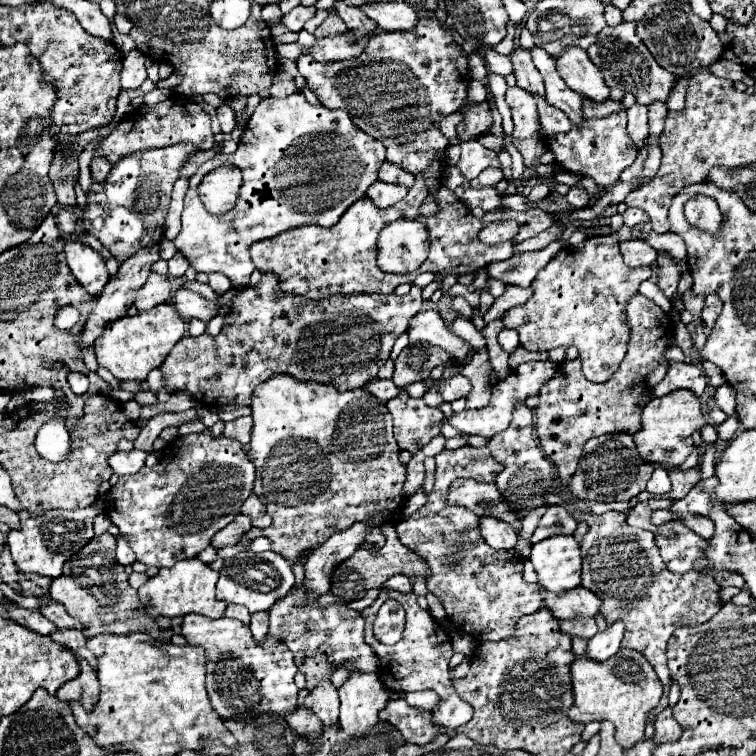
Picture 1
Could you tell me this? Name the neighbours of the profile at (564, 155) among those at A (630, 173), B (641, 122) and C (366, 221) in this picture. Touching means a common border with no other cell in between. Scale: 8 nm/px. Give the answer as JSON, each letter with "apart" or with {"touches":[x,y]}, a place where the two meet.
{"A":{"touches":[629,166]},"B":{"touches":[629,134]},"C":"apart"}

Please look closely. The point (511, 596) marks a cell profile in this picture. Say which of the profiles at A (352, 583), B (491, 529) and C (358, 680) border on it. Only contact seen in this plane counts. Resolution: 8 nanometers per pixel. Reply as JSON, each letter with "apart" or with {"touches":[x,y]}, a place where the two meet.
{"A":{"touches":[413,550]},"B":{"touches":[487,543]},"C":"apart"}

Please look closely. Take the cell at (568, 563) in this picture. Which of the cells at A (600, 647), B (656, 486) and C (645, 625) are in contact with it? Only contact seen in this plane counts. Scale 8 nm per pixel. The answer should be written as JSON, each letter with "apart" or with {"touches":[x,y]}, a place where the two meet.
{"A":"apart","B":"apart","C":{"touches":[581,563]}}

